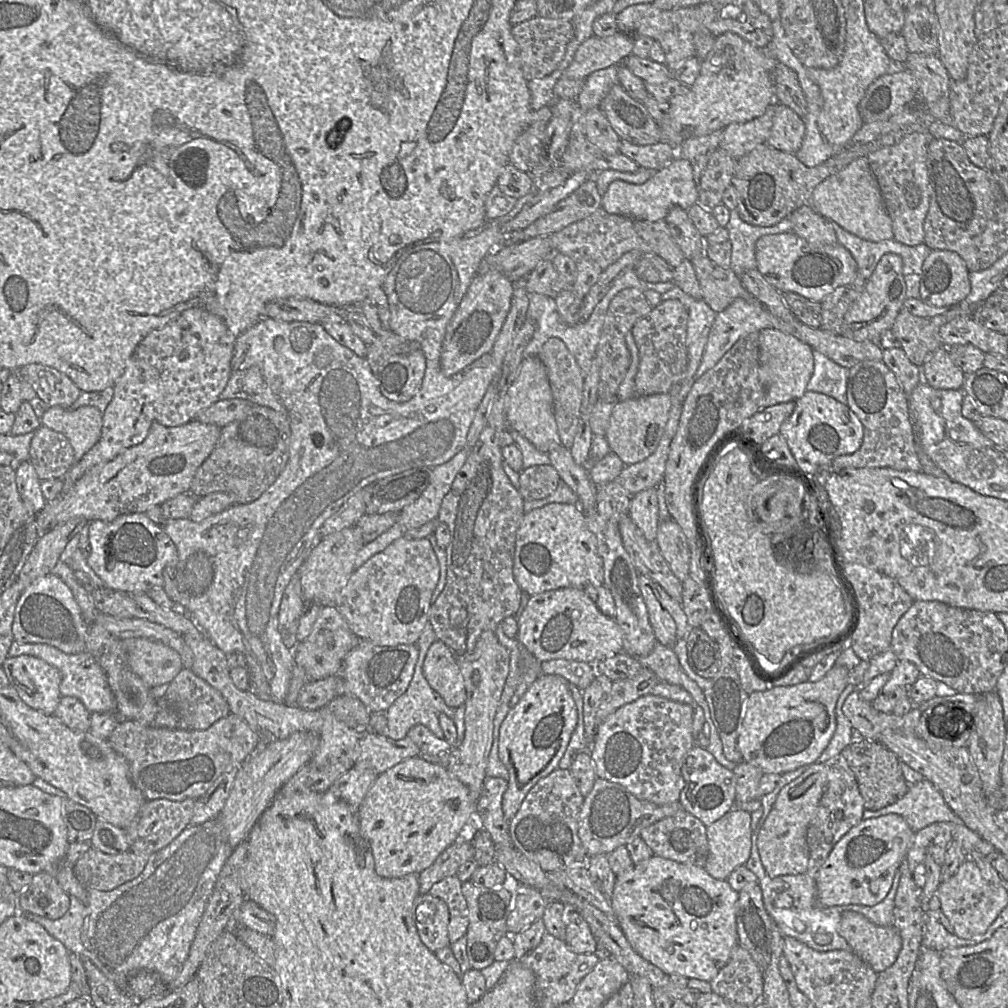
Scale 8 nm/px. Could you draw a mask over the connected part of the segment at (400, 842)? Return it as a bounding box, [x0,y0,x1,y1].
[357,756,477,879]

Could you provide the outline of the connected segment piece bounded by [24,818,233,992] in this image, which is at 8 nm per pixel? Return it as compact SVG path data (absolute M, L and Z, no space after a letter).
M218 818L185 828L170 844L147 857L143 871L136 878L108 890L87 889L87 901L69 896L66 913L54 920L30 913L25 917L40 924L69 952L87 958L117 987L126 992L129 978L141 970L159 974L164 983L175 979L186 960L207 901L217 877L233 848L227 841Z

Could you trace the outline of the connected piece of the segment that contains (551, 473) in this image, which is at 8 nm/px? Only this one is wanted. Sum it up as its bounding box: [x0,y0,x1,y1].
[518,464,561,501]

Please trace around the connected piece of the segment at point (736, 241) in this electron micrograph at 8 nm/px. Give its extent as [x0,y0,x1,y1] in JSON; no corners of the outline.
[725,210,791,275]

